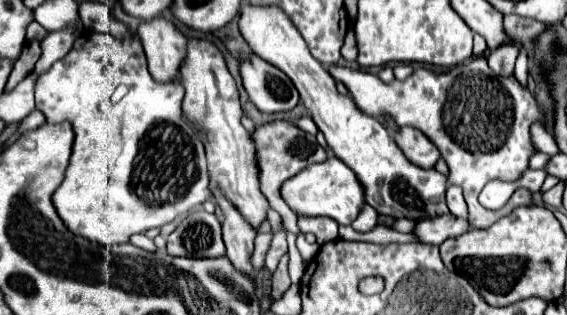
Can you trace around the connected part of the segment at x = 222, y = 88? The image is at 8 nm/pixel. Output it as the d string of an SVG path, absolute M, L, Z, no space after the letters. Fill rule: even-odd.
M189 38L187 54L179 68L179 74L185 88L183 116L193 124L199 140L205 146L211 180L217 184L221 194L239 210L243 220L247 220L253 230L259 230L259 226L267 220L269 202L259 188L255 142L241 124L241 118L245 114L239 102L239 90L235 78L227 70L223 54L209 40Z

